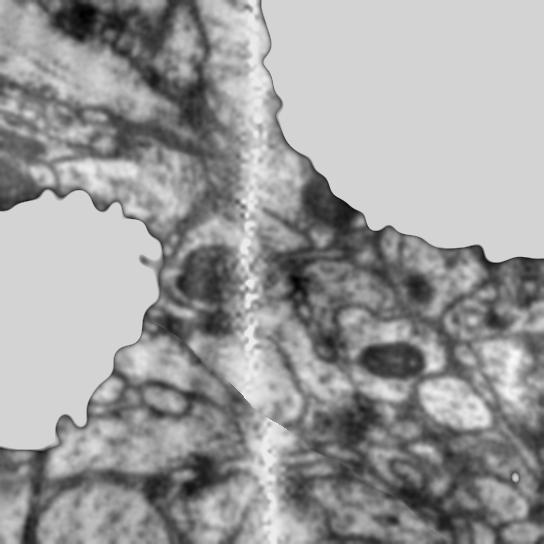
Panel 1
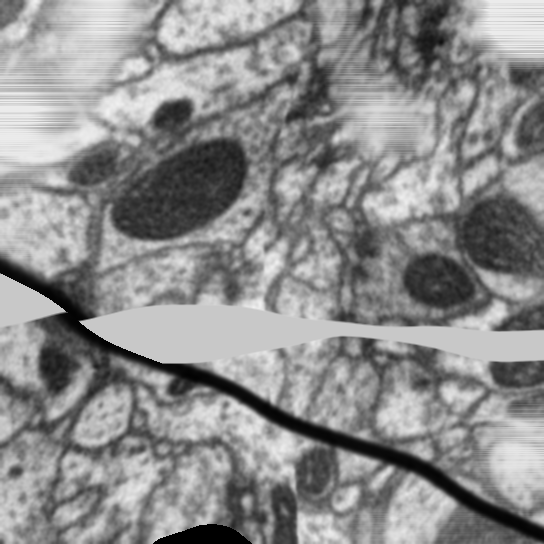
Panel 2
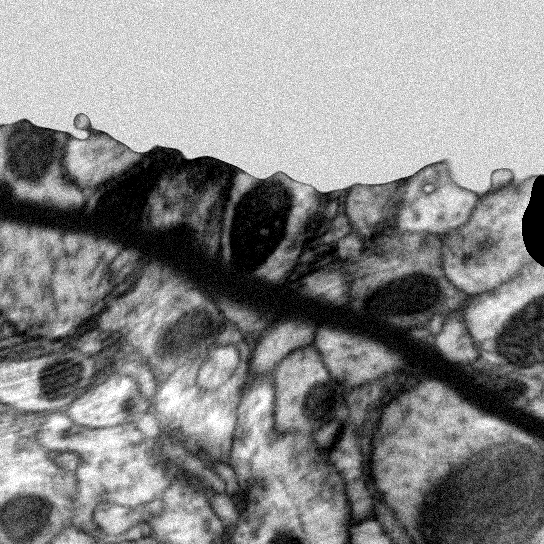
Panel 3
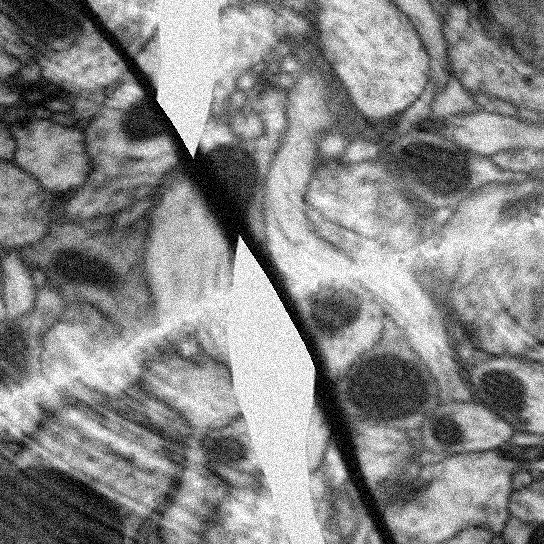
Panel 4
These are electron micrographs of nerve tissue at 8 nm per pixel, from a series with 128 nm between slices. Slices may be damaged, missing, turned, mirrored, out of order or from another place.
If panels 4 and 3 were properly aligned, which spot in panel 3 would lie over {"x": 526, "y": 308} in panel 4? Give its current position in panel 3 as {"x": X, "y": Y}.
{"x": 51, "y": 307}

